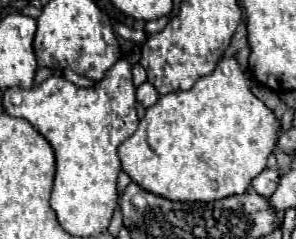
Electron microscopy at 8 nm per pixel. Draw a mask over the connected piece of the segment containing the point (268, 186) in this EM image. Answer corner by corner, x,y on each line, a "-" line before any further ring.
266,168
260,176
256,176
256,180
252,180
252,188
254,188
260,196
270,198
270,196
274,194
276,186
278,186
278,180
280,180
280,172

